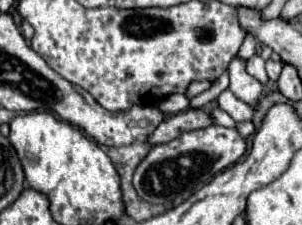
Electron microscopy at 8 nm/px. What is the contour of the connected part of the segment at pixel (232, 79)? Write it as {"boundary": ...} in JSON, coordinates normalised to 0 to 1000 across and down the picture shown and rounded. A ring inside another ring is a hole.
{"boundary":[[[778,249],[758,293],[752,293],[752,320],[758,320],[758,400],[805,453],[818,462],[844,462],[851,436],[864,427],[864,400],[871,400],[871,373],[838,347],[818,311],[818,267]]]}

